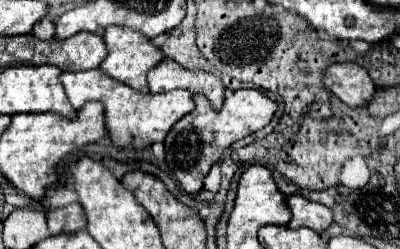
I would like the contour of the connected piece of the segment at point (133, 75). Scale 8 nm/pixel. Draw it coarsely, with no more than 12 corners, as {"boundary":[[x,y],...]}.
{"boundary":[[130,27],[104,31],[100,69],[142,93],[164,59],[152,39]]}

